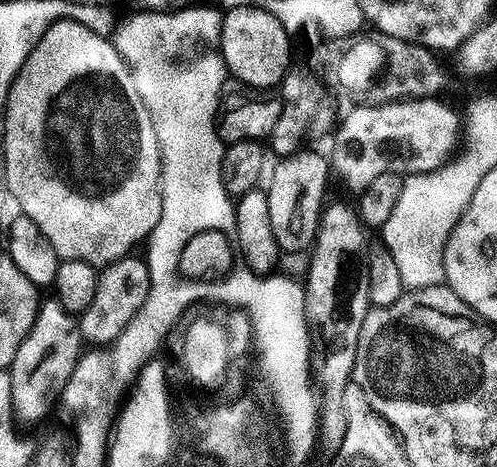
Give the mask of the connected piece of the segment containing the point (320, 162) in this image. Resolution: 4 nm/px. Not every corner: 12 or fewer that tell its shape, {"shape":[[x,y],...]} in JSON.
{"shape":[[308,147],[269,173],[280,254],[306,254],[325,208],[329,161]]}

